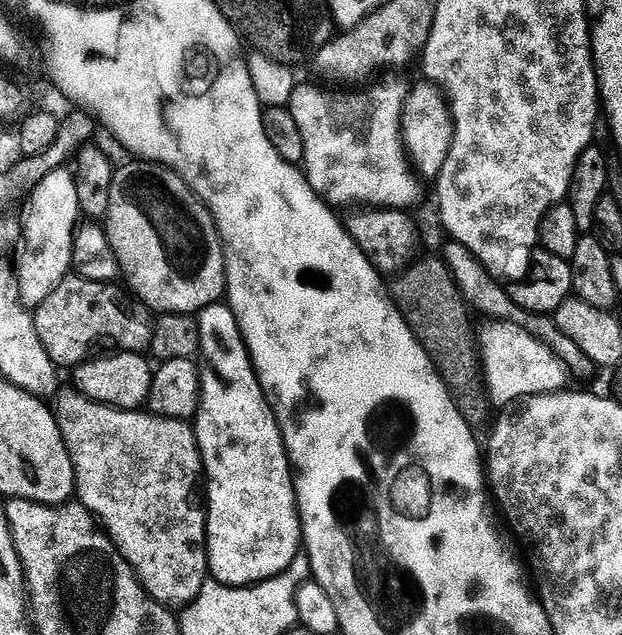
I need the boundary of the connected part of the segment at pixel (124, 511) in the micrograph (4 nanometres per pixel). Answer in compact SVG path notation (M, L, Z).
M74 390L63 398L56 415L74 463L77 499L95 516L150 597L167 606L190 604L206 585L210 570L206 553L206 508L198 505L204 469L195 429L185 420L156 416L146 410L97 404Z

